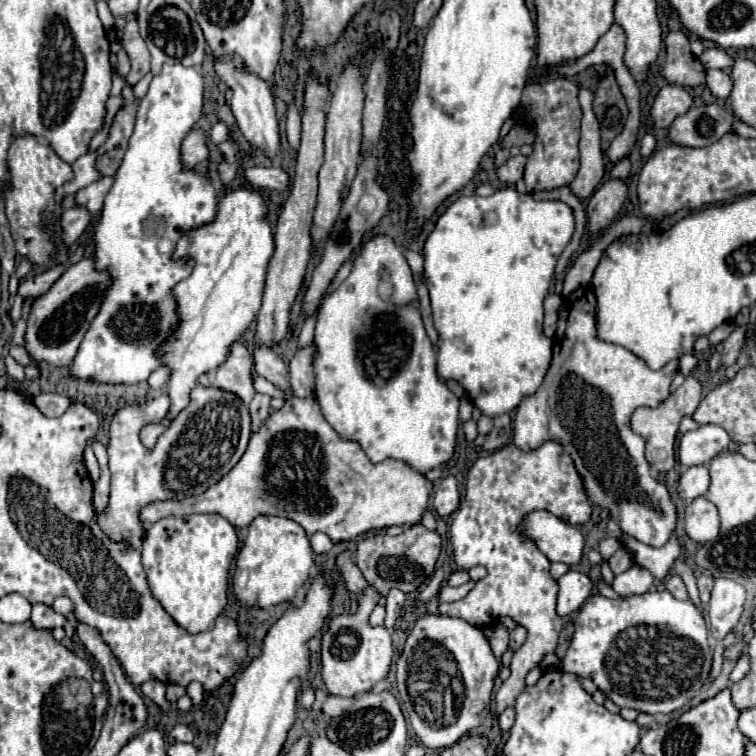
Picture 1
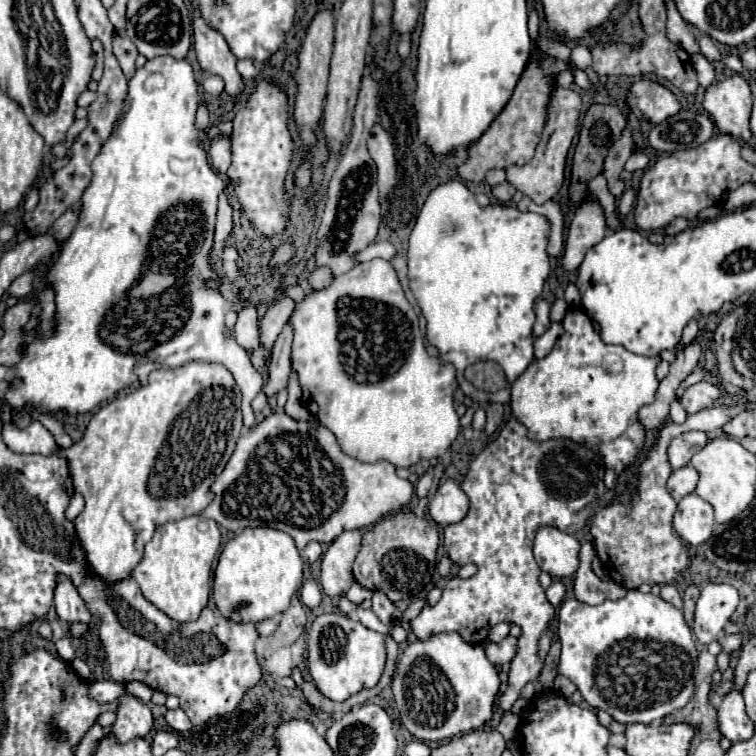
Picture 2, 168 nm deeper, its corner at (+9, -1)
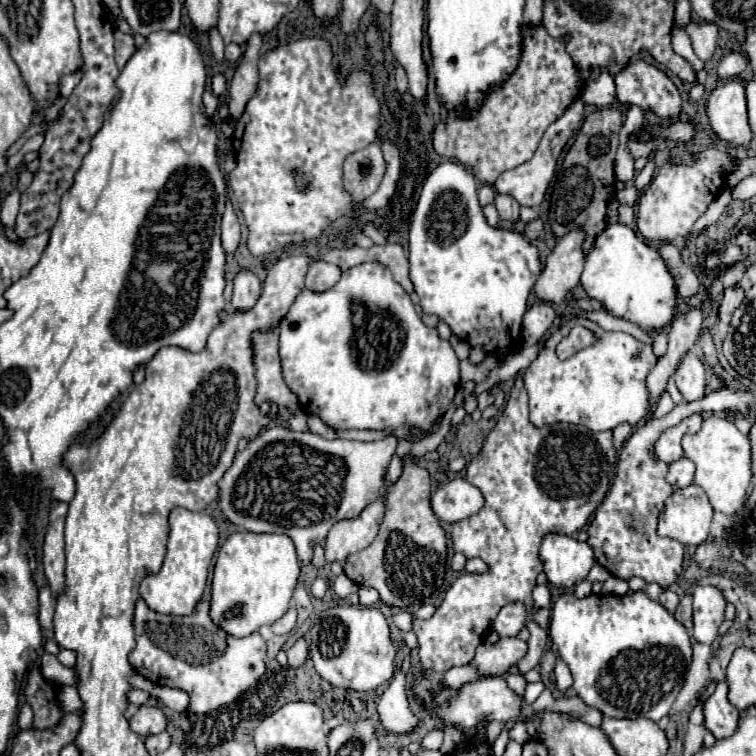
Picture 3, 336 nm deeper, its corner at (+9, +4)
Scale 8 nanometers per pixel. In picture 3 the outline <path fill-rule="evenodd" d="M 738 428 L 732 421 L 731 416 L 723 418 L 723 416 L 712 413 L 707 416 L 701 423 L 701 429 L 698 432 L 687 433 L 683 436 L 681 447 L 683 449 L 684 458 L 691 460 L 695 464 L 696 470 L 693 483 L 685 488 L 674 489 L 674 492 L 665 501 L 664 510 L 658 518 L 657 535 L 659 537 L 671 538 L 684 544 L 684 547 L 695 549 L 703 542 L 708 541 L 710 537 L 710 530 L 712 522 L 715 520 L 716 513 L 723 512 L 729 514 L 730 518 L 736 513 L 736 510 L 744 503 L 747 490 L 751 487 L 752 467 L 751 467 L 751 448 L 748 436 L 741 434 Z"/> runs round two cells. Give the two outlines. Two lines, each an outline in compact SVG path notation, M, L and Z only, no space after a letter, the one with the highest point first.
M712 413L703 420L698 432L685 434L681 441L684 458L691 460L696 467L693 483L705 490L714 511L717 514L729 514L729 519L744 503L747 490L753 482L750 440L737 429L731 416L723 418Z
M692 483L685 488L674 489L671 496L667 498L664 510L658 518L656 532L659 537L677 540L688 549L691 549L690 546L693 544L692 548L695 549L711 538L709 528L711 528L712 522L715 520L713 515L716 516L716 512L709 503L705 490Z

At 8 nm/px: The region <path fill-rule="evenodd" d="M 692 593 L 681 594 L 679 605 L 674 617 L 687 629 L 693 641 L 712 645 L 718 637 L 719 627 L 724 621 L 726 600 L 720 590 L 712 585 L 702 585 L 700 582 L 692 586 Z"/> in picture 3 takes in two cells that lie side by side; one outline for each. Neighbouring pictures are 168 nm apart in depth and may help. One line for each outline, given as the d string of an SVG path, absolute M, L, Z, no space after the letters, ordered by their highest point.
M700 582L692 586L693 641L712 645L724 621L726 600L720 590Z
M685 593L681 594L679 605L677 606L674 617L683 624L687 629L689 635L692 635L693 631L693 618L692 618L692 595Z

